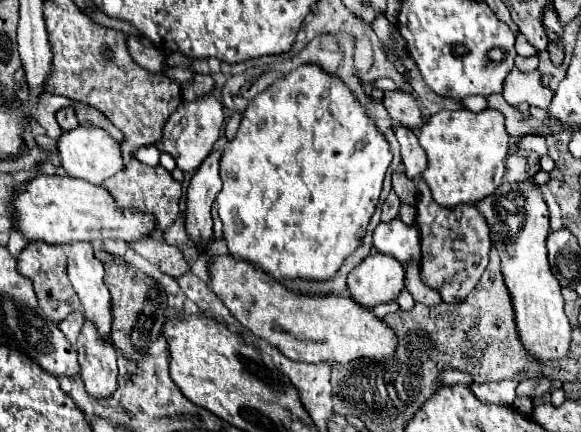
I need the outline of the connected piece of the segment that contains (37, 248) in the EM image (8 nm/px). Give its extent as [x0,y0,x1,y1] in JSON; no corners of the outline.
[17,241,81,323]

